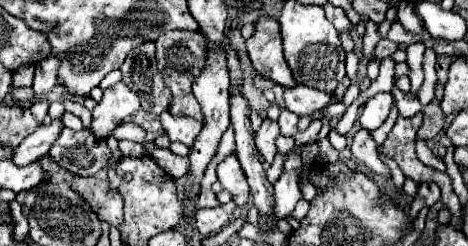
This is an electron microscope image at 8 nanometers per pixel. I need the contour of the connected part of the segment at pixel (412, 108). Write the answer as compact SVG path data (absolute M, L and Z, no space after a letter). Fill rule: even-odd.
M392 88L392 96L398 104L398 110L400 110L400 116L414 116L422 110L422 104L418 102L418 98L414 98L414 94L406 94L402 92L400 88Z

